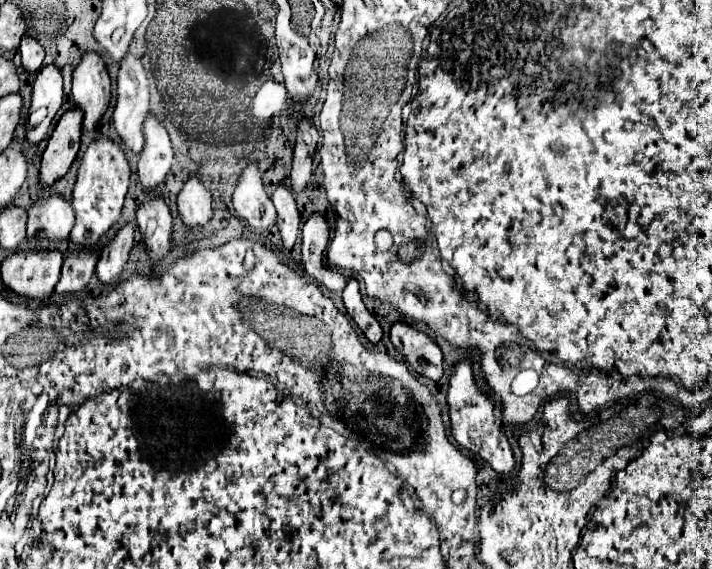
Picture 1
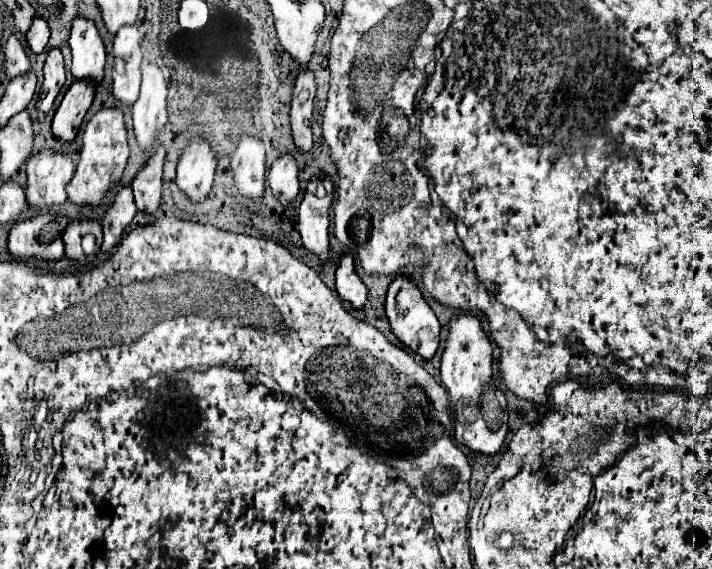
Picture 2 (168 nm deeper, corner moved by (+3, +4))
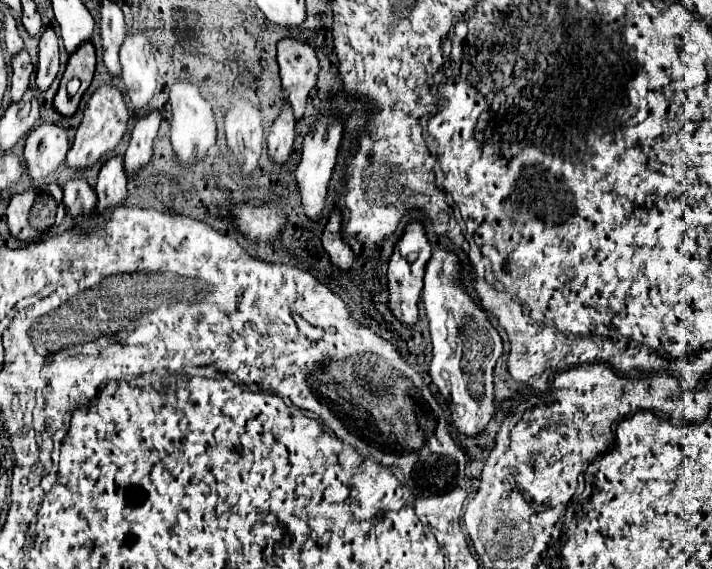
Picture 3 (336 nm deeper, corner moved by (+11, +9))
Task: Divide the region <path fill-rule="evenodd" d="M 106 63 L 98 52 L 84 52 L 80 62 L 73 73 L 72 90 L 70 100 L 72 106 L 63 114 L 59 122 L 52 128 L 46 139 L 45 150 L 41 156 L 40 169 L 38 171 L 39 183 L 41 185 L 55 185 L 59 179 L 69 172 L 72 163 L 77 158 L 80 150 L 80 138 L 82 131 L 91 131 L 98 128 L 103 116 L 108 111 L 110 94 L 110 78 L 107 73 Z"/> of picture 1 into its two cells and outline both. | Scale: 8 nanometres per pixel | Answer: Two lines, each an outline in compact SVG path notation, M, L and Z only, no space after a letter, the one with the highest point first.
M84 52L73 73L70 100L83 112L82 131L98 128L108 111L110 78L106 63L98 52Z
M71 106L52 128L46 139L38 171L41 185L55 185L69 172L80 150L83 112Z

